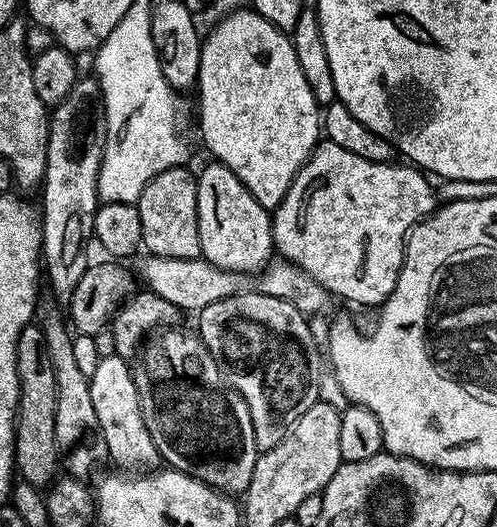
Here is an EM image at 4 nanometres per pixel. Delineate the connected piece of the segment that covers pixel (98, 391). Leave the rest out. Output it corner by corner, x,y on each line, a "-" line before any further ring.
117,355
101,358
96,371
90,377
90,390
92,391
92,403
96,407
96,415
100,419
100,431
104,431
104,443
108,443
110,452
109,460
115,461
115,466
126,471
146,471
151,468
153,461
159,460
156,447
152,443
152,435
148,435
148,427
144,427
144,415
140,411
140,399
136,391
134,374
127,358

